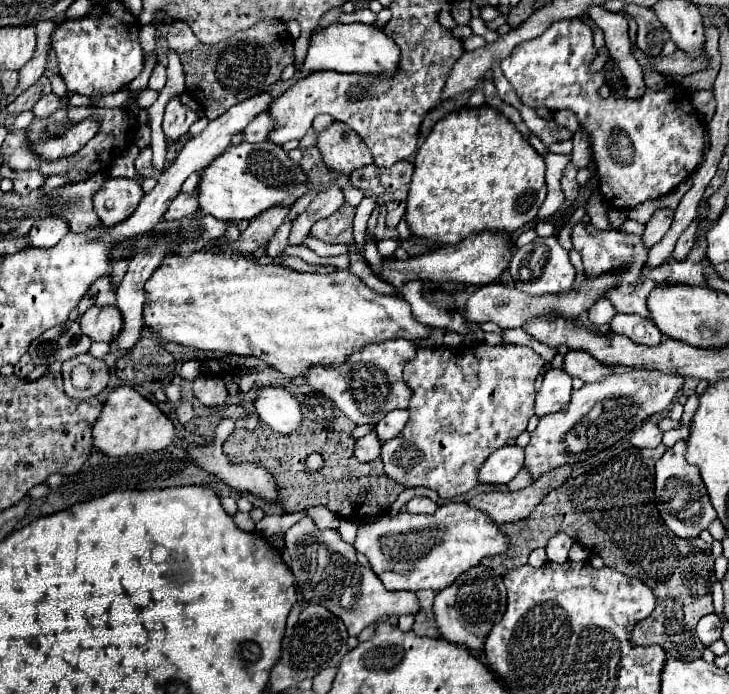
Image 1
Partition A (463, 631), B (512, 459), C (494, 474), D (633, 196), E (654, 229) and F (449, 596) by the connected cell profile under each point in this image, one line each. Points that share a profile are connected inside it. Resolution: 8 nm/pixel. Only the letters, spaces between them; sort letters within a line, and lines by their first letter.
A F
B C
D
E

